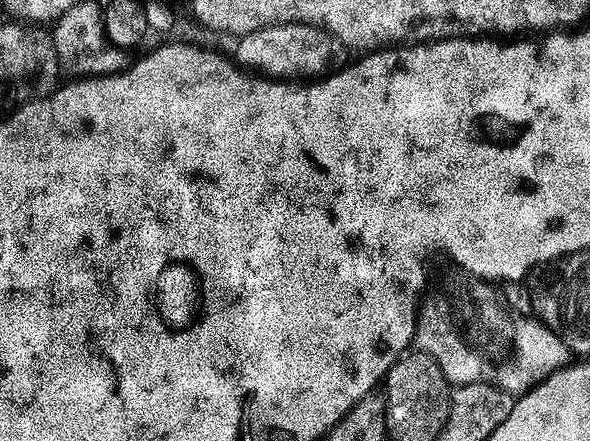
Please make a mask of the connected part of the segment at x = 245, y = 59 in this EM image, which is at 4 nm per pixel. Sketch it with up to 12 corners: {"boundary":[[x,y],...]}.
{"boundary":[[276,24],[233,45],[239,66],[290,80],[348,62],[336,36]]}

